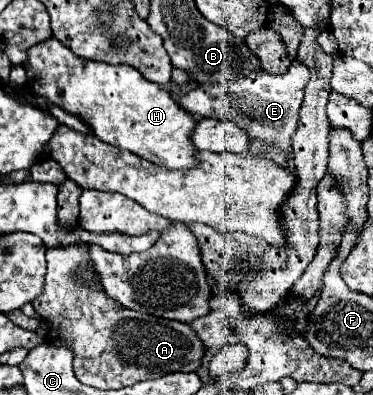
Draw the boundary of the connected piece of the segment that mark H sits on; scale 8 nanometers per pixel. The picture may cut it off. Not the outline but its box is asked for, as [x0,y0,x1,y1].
[24,37,200,169]

